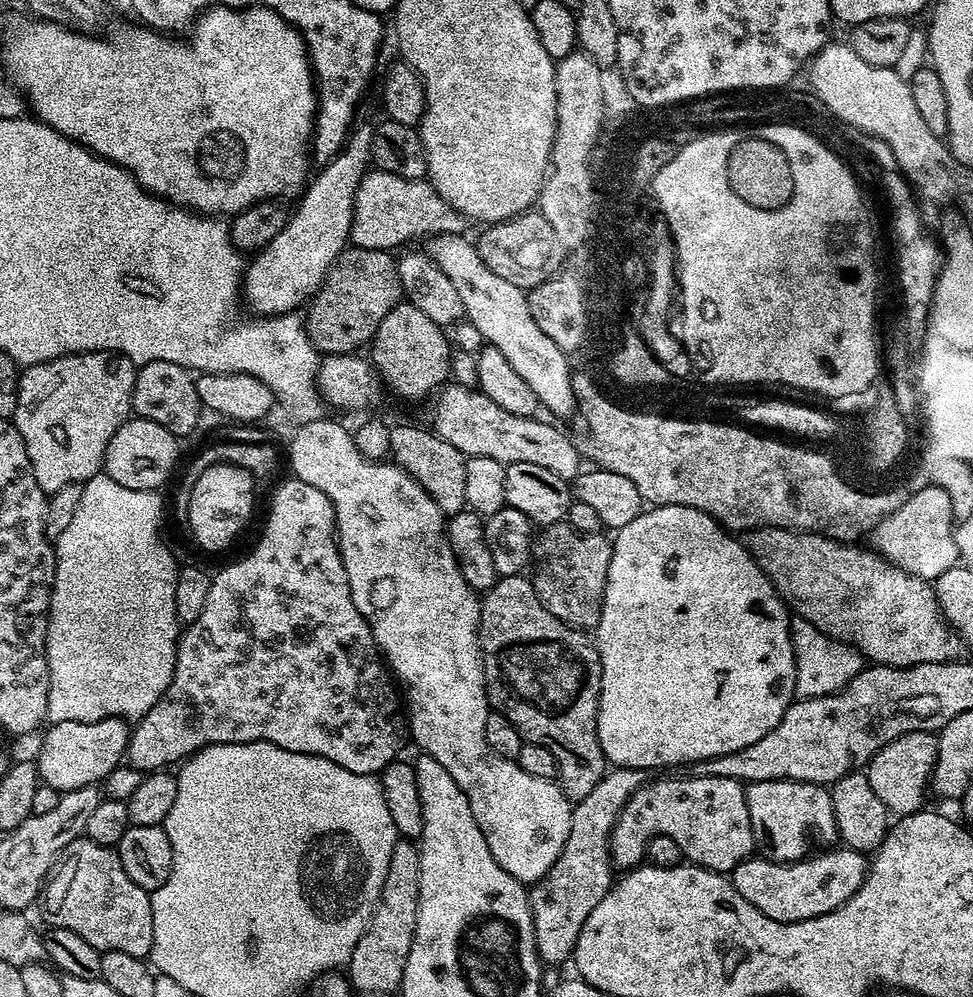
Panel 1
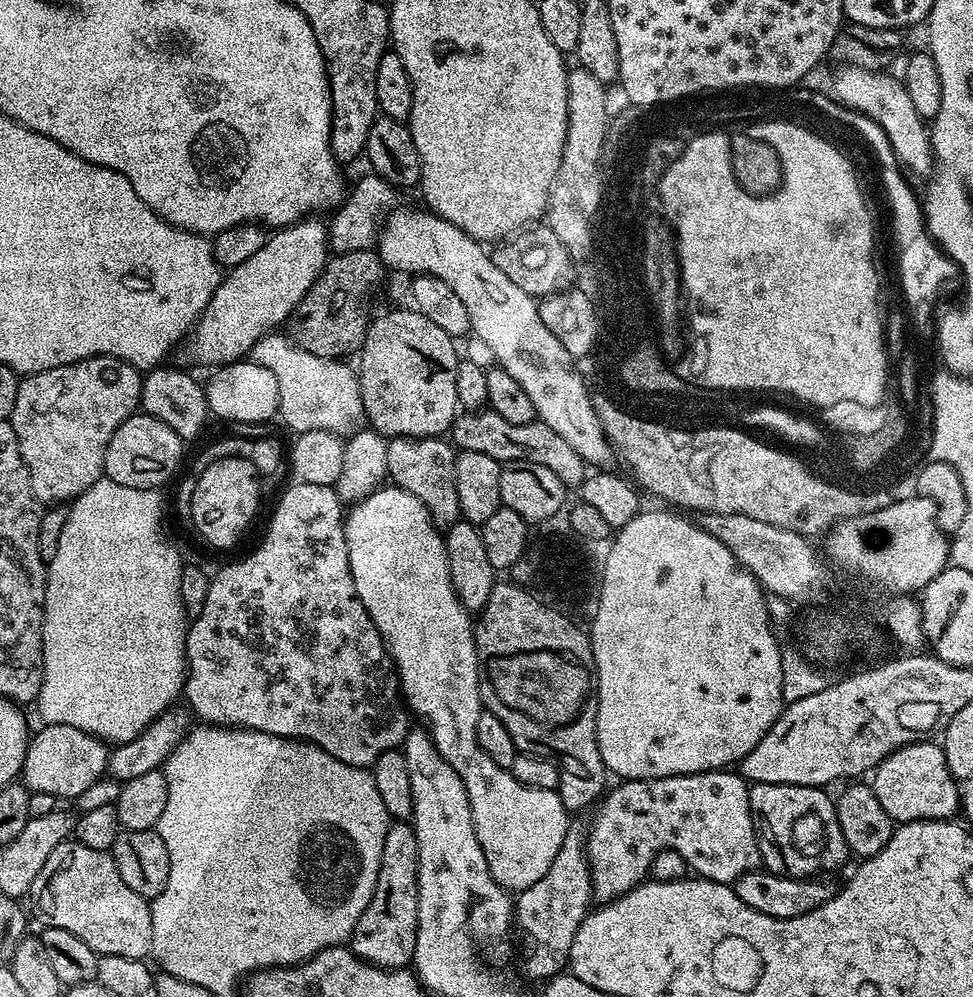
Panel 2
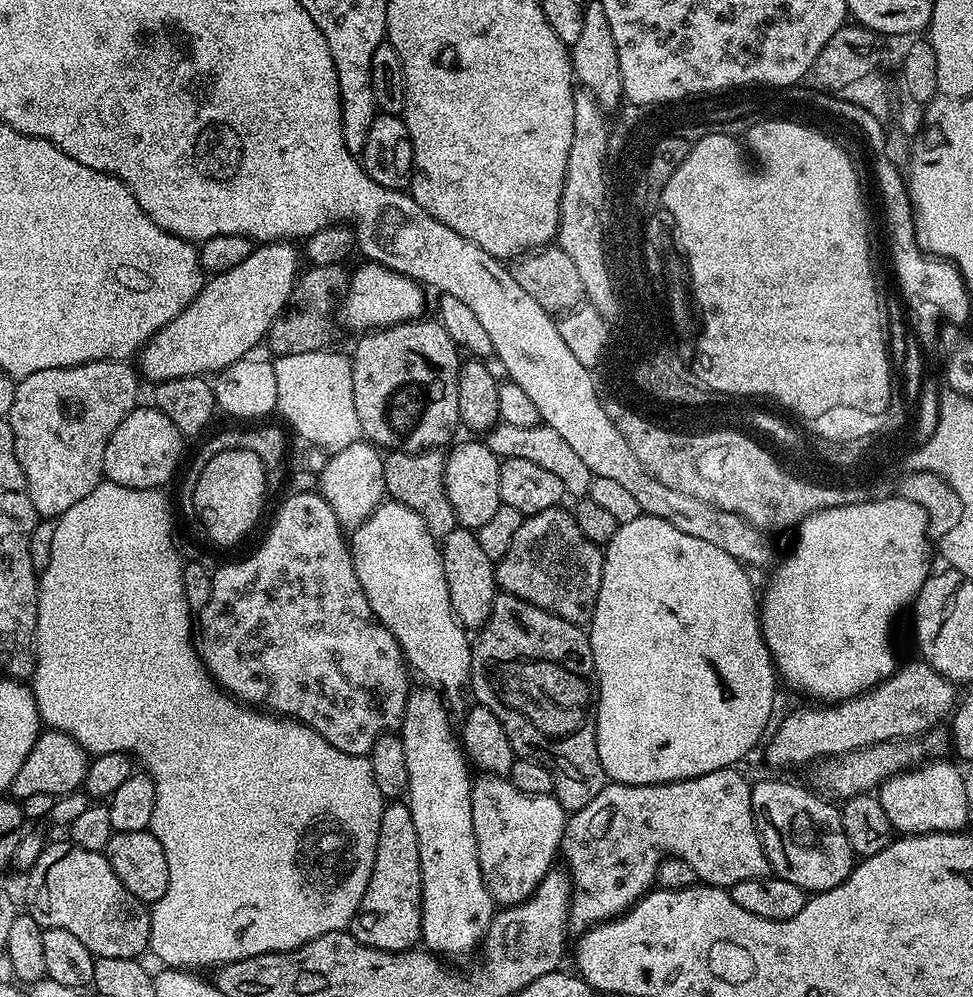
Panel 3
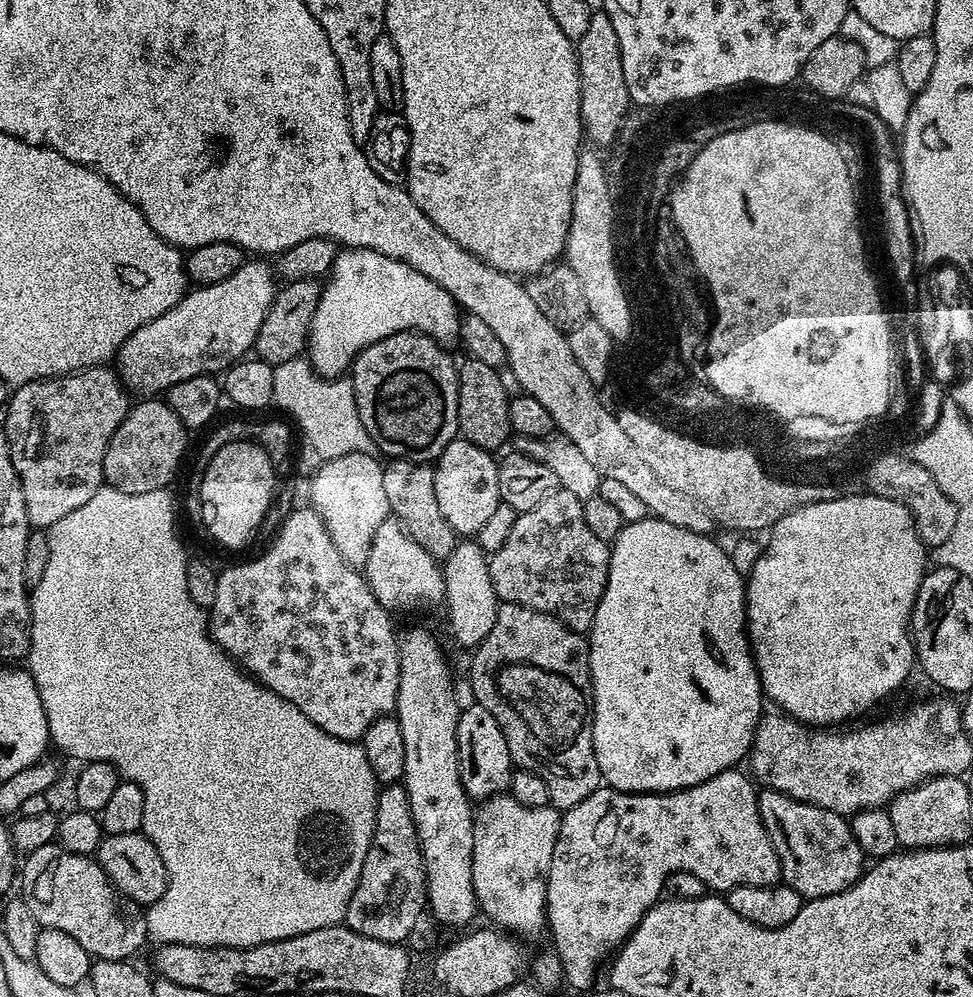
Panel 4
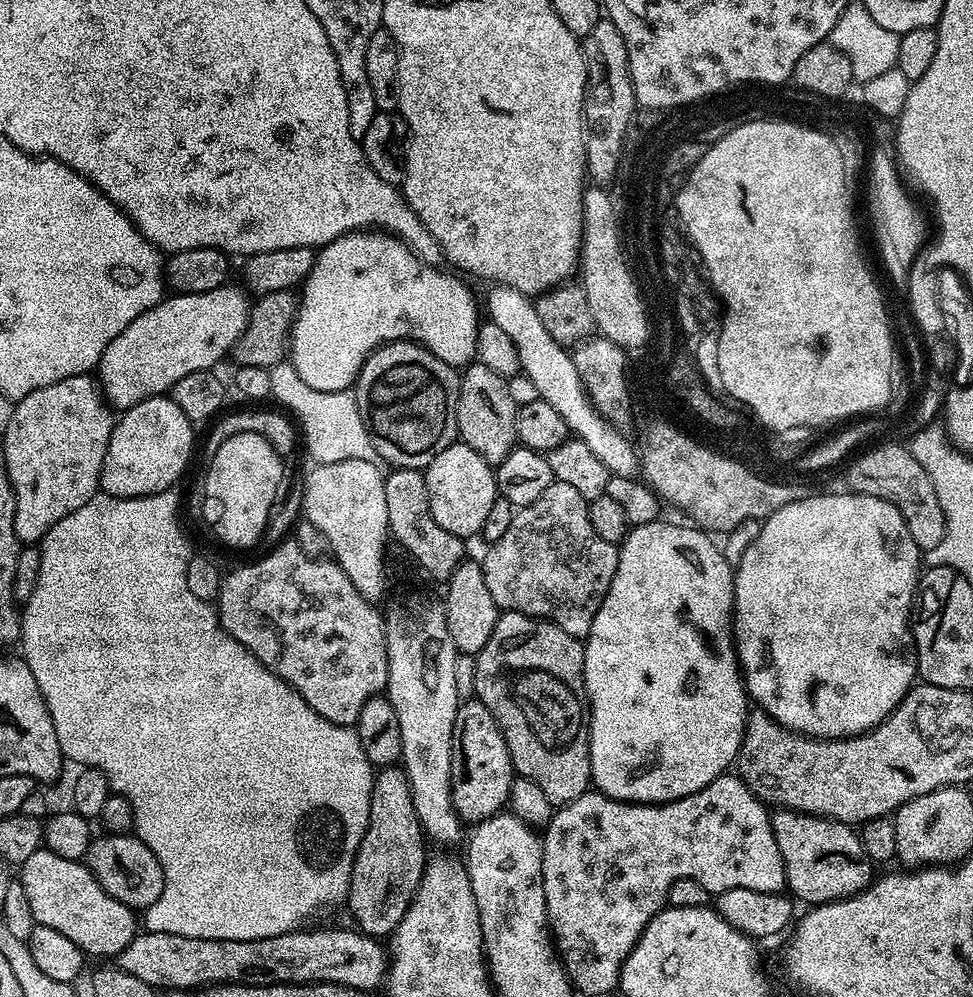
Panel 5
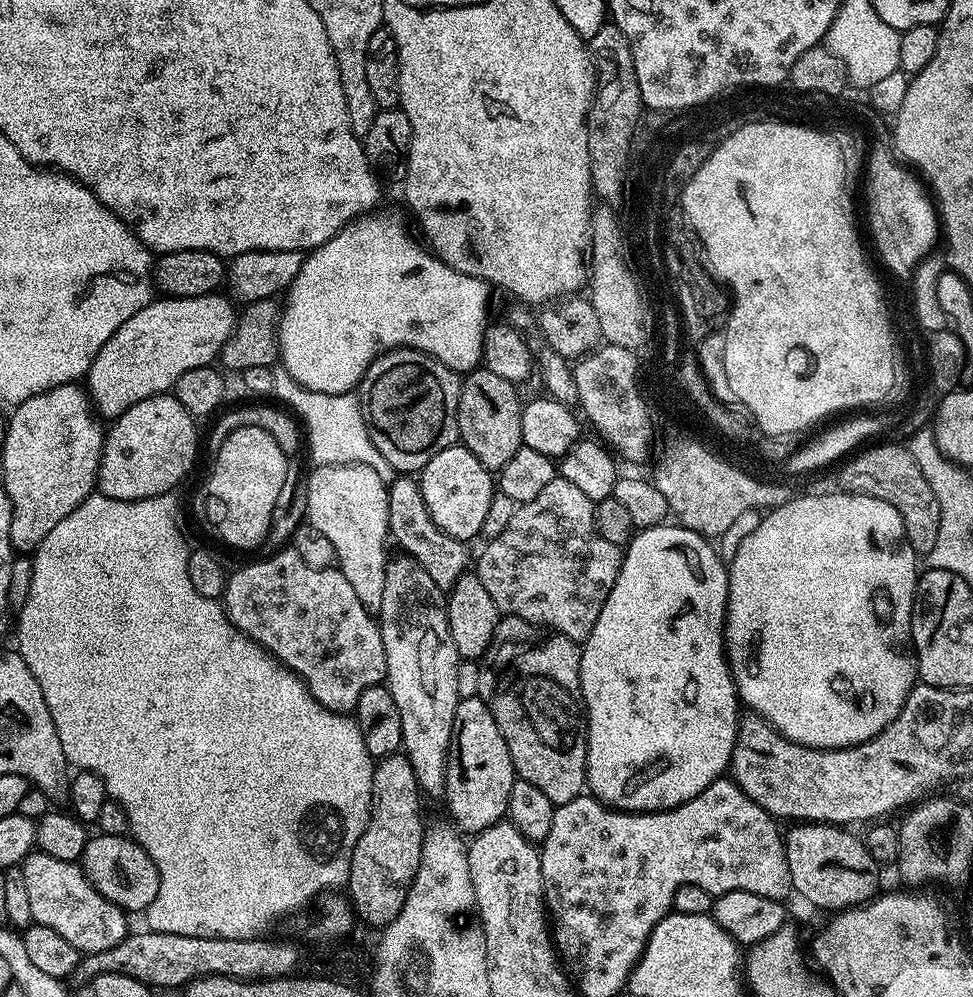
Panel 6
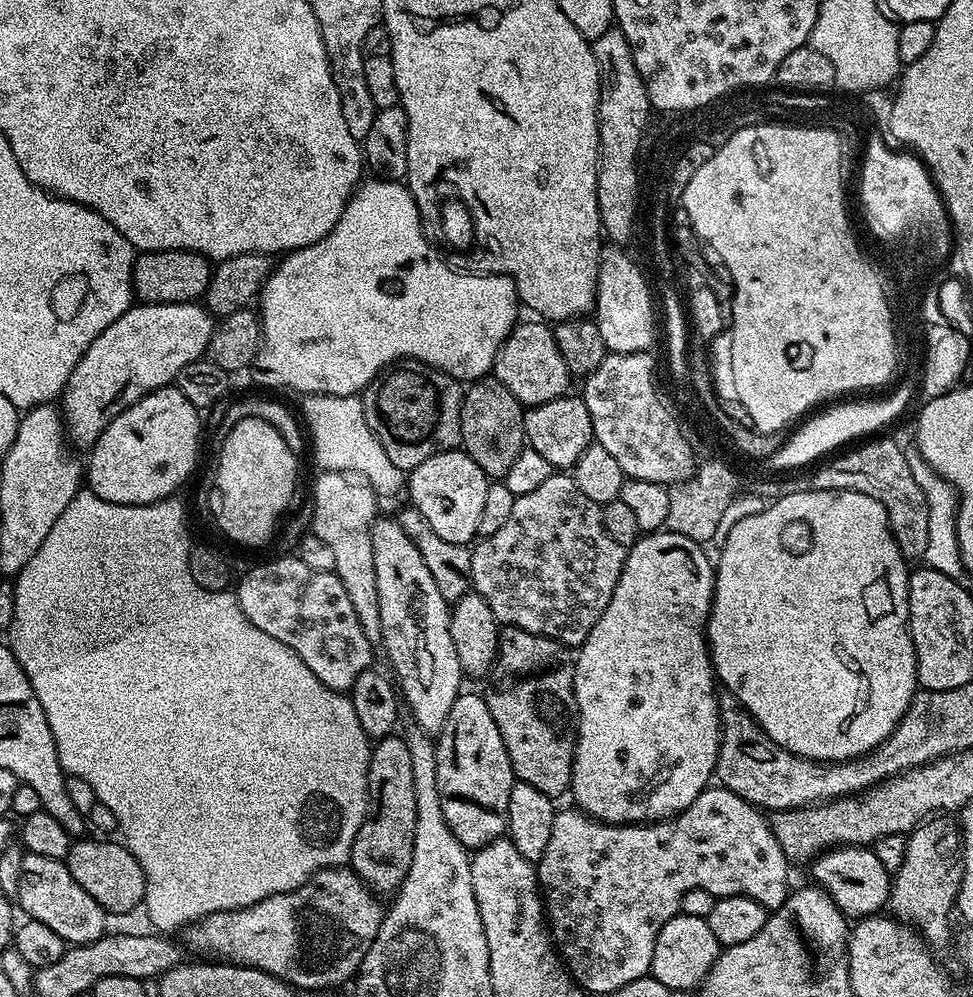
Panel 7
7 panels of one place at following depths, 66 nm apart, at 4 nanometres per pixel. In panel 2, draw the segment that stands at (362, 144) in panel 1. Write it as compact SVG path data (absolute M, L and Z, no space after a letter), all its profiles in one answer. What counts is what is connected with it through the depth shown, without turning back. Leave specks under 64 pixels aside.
M305 218L297 224L289 224L273 231L262 250L256 251L251 258L246 258L242 266L227 269L210 302L204 307L204 313L192 325L192 331L186 340L189 358L196 364L219 366L247 357L262 337L275 333L279 329L276 327L280 323L281 327L291 317L294 309L302 302L306 290L310 290L312 283L320 277L329 259L328 225L324 220Z

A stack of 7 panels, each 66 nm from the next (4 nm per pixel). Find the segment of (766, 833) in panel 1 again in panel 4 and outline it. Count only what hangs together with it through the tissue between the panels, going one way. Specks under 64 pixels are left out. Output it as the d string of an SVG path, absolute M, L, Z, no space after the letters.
M767 790L759 793L758 810L762 818L762 826L766 826L770 842L778 854L783 883L789 884L805 901L838 894L849 888L859 876L864 875L866 857L864 851L858 846L858 842L854 842L851 823L845 817L826 810L822 806L803 804L801 800L795 800L781 792L769 792Z

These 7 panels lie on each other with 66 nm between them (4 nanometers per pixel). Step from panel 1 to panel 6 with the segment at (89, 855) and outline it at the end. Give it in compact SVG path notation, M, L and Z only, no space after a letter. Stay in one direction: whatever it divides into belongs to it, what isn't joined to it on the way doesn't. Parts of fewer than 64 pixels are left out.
M33 850L23 859L22 867L33 921L62 934L81 954L110 950L110 946L118 946L118 942L129 935L129 917L124 909L102 898L102 894L90 886L79 863L62 862L62 858L50 858L50 854Z

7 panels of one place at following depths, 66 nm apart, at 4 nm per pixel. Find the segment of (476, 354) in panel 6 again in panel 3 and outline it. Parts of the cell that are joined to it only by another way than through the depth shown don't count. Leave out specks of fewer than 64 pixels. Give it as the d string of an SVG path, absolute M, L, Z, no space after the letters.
M364 262L355 273L351 273L348 287L342 297L344 320L356 331L363 334L369 330L388 328L407 320L419 320L424 312L425 289L409 276L398 274L381 264Z

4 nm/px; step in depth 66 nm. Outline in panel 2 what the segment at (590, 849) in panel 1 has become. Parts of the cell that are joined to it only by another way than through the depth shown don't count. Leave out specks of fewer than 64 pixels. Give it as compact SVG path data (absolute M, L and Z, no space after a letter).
M569 823L568 833L550 870L534 886L519 893L514 900L514 924L524 935L524 972L532 980L547 981L568 968L570 946L578 926L593 907L592 871L588 865L585 825Z

